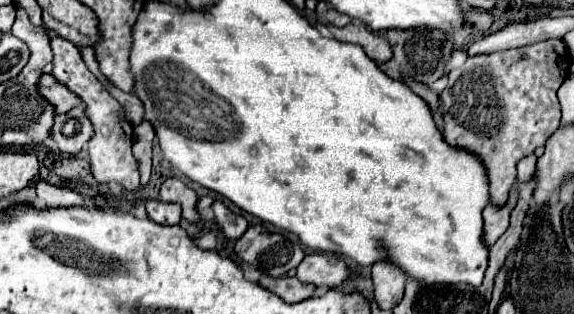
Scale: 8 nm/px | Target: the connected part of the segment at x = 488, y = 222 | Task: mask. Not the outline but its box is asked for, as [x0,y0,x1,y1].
[482,191,516,245]

